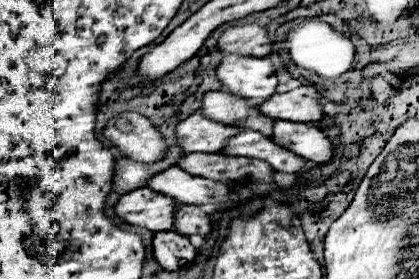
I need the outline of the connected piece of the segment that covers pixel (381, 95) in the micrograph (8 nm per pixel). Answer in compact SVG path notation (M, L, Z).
M381 75L371 77L371 83L369 85L371 85L371 95L373 95L373 99L377 103L387 103L389 99L393 99L393 97L397 97L401 93L397 87L389 85Z

